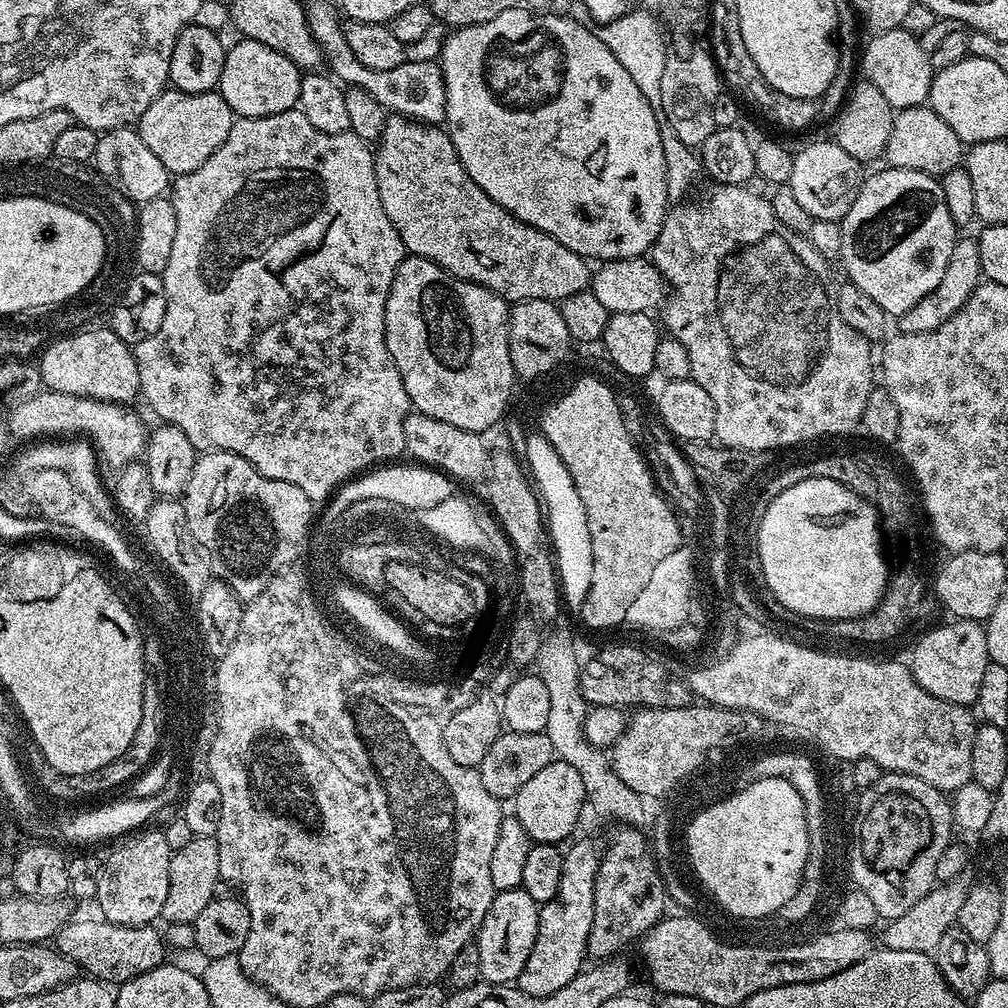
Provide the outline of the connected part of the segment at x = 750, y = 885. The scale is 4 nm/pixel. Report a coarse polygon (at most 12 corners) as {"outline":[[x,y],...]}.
{"outline":[[782,778],[703,812],[694,867],[741,921],[800,889],[808,818]]}

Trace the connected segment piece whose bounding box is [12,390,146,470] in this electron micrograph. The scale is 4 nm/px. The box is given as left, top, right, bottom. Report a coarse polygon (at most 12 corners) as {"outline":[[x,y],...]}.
{"outline":[[40,390],[12,416],[35,438],[79,434],[118,470],[144,455],[128,406]]}

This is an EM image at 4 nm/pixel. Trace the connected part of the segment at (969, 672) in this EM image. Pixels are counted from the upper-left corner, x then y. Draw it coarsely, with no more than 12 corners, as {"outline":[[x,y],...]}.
{"outline":[[949,619],[912,648],[912,676],[942,702],[975,705],[984,624]]}

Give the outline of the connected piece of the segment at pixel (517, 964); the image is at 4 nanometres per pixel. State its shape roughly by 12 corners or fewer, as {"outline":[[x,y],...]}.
{"outline":[[496,893],[474,940],[481,980],[519,981],[541,905]]}

